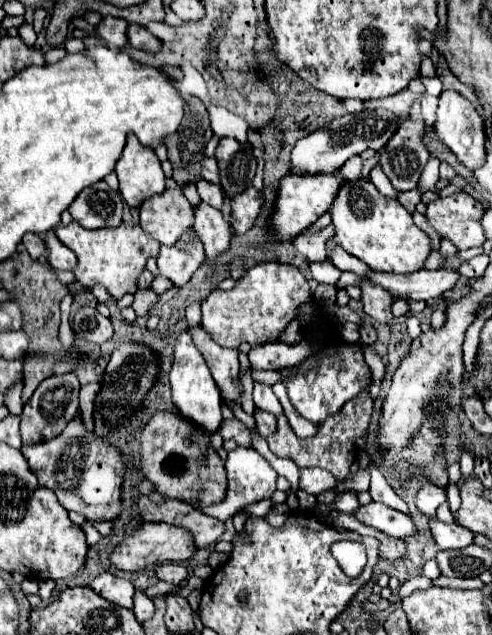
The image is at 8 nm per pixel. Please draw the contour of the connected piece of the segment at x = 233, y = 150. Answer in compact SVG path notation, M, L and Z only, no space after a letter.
M223 137L219 141L215 159L219 163L221 187L225 189L225 197L237 195L247 189L257 171L257 159L253 155L251 143L239 143L233 137Z

